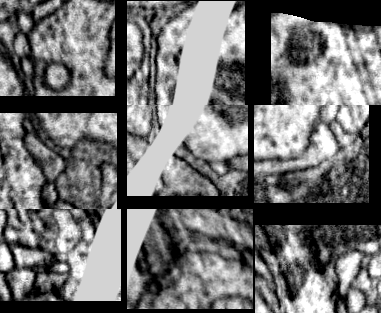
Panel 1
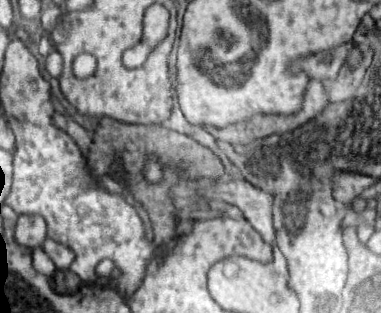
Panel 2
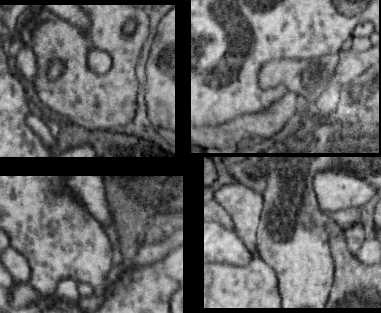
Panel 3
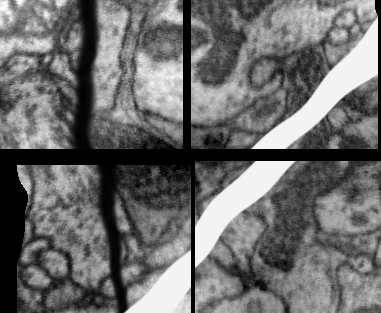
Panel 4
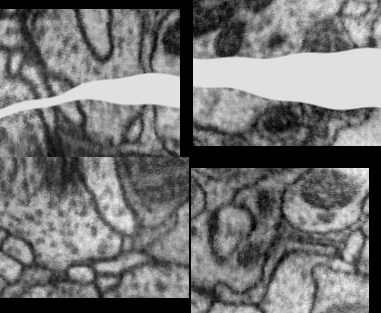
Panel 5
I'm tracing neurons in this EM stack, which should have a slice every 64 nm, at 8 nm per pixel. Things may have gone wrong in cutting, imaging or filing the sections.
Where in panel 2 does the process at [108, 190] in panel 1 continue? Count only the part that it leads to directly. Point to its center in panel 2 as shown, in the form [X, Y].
[154, 171]

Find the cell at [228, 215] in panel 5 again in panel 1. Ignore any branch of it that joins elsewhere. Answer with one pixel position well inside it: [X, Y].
[202, 220]

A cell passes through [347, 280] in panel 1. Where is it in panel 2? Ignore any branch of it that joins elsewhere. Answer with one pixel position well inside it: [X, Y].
[345, 186]

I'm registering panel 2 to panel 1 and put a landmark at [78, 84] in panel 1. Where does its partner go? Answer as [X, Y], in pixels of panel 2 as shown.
[99, 73]

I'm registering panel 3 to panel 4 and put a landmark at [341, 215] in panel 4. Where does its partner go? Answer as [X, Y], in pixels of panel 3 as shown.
[334, 185]

